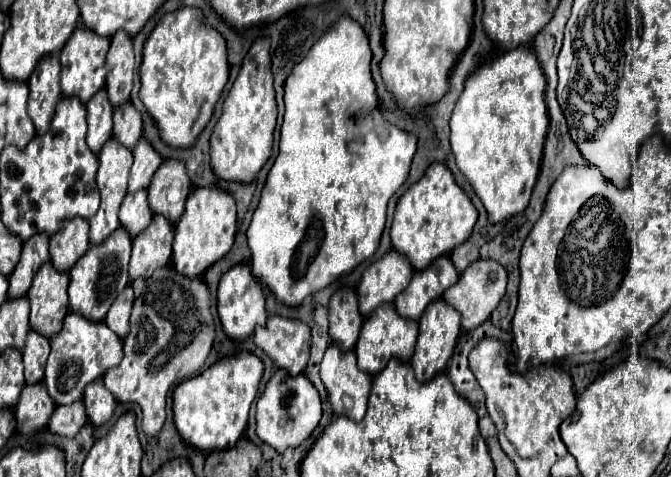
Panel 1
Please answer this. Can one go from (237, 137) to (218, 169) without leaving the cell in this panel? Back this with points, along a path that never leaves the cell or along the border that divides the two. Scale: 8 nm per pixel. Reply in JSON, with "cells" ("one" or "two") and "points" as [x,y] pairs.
{"cells":"one","points":[[225,162]]}

